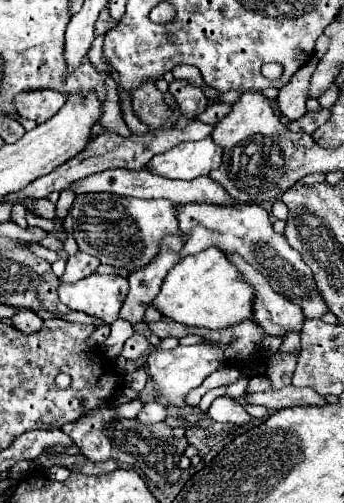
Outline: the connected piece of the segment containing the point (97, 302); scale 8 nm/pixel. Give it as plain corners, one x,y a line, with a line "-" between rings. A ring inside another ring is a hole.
91,274
75,284
61,282
59,286
59,298
63,304
71,306
71,310
95,316
105,324
117,320
127,292
129,292
127,278
117,274
111,276

